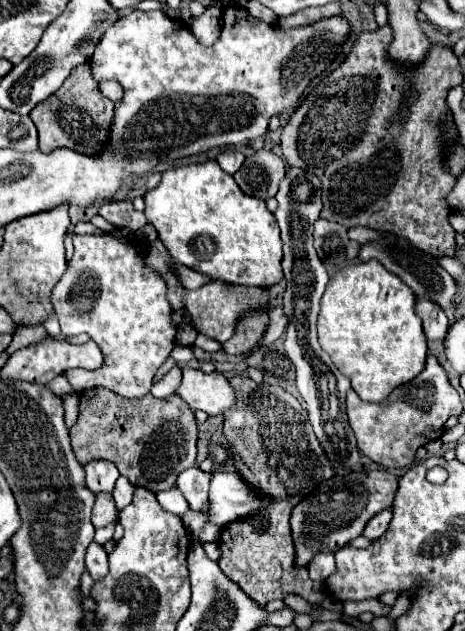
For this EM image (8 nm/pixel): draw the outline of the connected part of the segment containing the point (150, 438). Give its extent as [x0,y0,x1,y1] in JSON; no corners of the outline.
[70,387,196,493]

